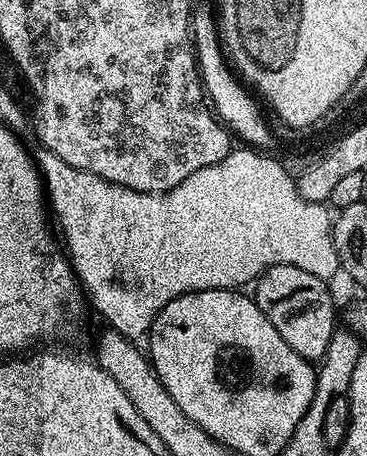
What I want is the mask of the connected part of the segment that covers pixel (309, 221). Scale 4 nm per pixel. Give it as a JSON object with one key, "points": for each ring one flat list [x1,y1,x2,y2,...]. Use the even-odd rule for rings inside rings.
{"points":[[44,146,35,148,34,162,38,164,48,207,74,276,81,283,89,306,91,303,110,322,107,324,124,337,141,340,160,309,176,297,193,291,242,289,245,283,253,284,272,265,296,265,296,269,327,278,327,204,305,199,298,191,295,176,289,171,290,176,273,159,273,154,258,149,234,149,224,161,196,169,192,177,184,177,184,181,172,189,137,191,104,181,104,177,96,177,96,173,76,169,68,165,68,161,60,161,56,153]]}

